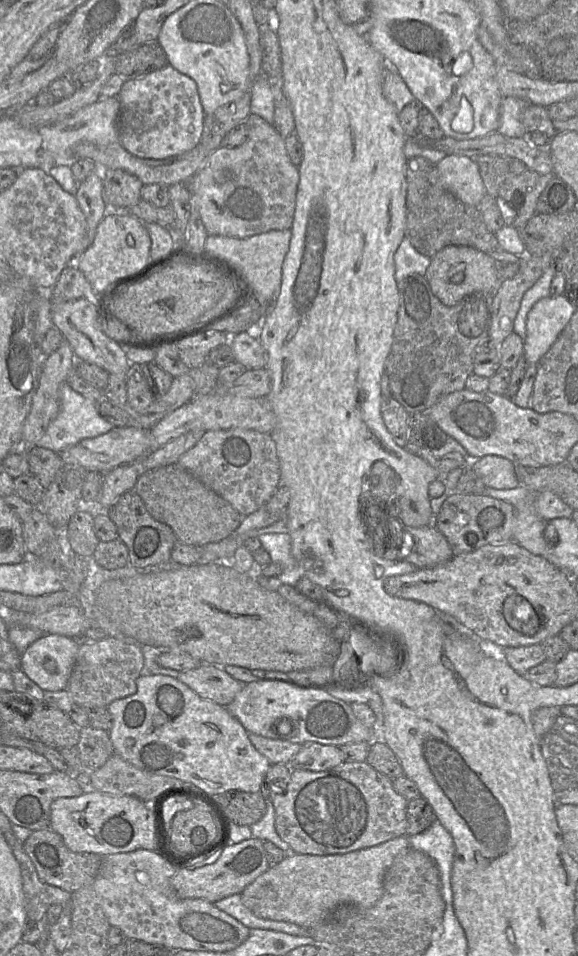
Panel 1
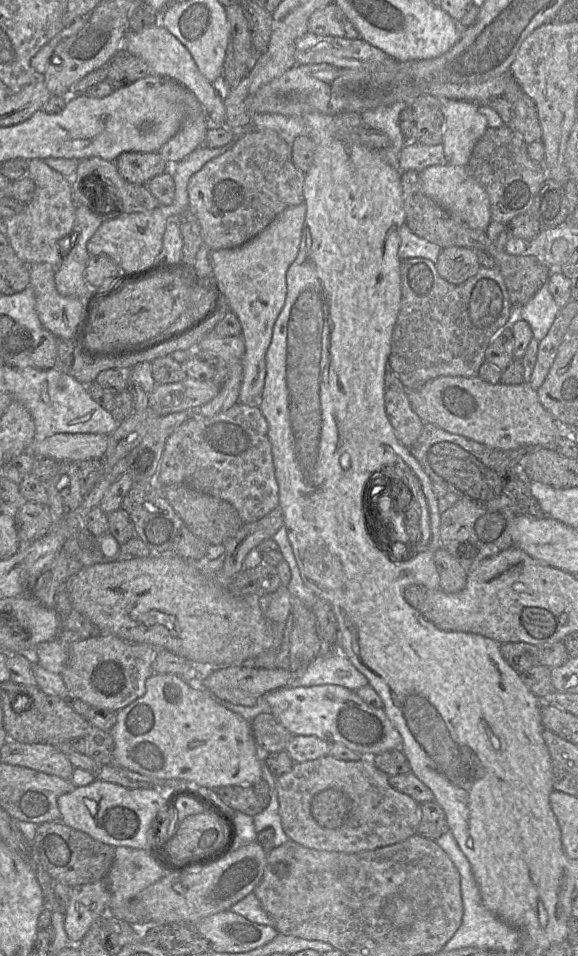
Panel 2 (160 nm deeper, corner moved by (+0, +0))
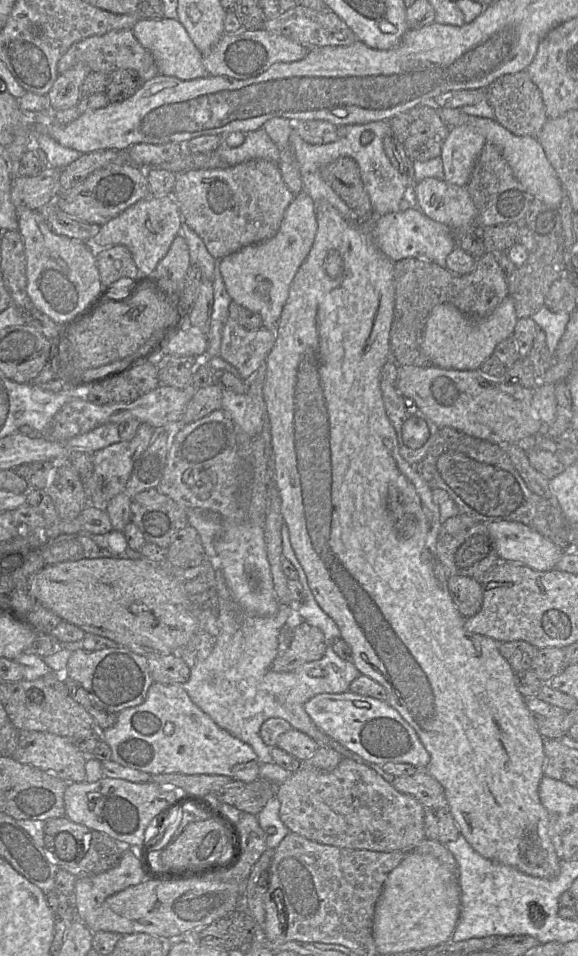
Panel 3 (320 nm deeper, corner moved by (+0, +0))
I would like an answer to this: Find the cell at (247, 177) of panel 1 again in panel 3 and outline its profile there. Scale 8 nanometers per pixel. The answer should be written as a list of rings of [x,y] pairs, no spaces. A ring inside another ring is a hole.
[[[252,159],[228,168],[190,170],[178,174],[173,190],[173,198],[180,207],[183,221],[199,235],[216,260],[275,236],[294,197],[285,184],[277,163],[264,159]]]

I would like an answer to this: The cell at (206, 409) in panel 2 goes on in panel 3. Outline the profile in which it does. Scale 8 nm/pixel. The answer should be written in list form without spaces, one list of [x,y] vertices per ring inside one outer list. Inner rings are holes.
[[[228,318],[222,330],[219,357],[237,369],[239,376],[246,380],[266,361],[275,341],[274,330],[264,327],[246,330]]]

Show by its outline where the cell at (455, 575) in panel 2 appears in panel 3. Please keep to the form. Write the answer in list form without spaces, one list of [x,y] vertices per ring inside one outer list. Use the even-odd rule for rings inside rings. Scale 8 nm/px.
[[[450,576],[448,589],[456,607],[465,618],[475,615],[480,610],[483,590],[479,579],[468,576]]]

